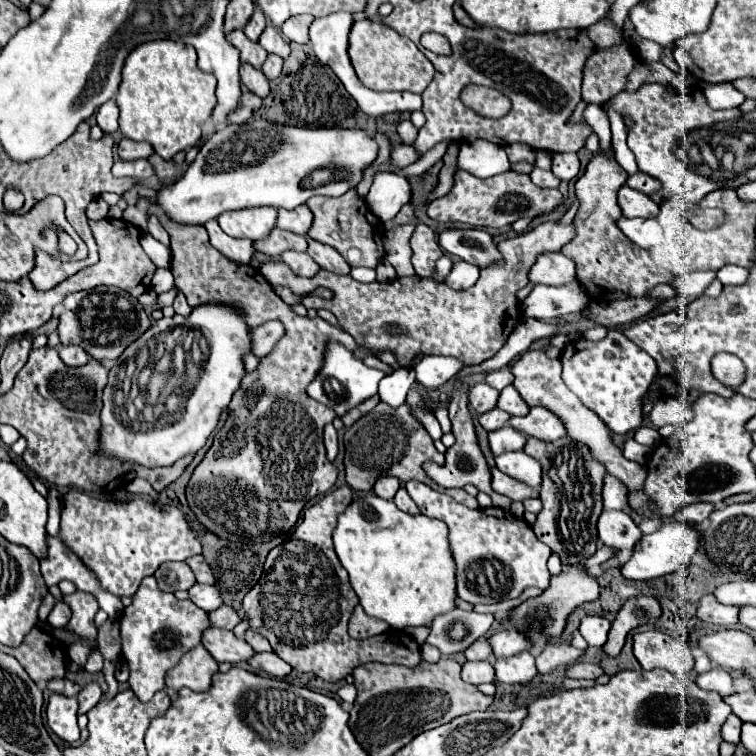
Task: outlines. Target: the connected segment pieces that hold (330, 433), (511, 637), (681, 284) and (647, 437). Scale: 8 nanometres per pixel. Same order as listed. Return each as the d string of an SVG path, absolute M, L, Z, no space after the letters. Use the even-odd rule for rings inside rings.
M332 423L324 427L324 445L326 445L326 457L330 461L334 461L336 453L338 453L338 441L336 441L336 429Z
M514 629L494 633L492 637L488 637L488 643L492 647L492 661L510 657L512 653L520 653L524 649L530 649L530 643L526 641L526 637Z
M700 271L700 273L692 273L692 275L682 275L674 279L674 285L678 289L680 295L688 297L688 299L696 299L700 295L704 295L706 287L716 279L716 271Z
M640 427L640 429L636 431L634 439L636 439L638 443L644 443L646 447L656 447L656 445L662 441L658 429L652 429L652 427Z

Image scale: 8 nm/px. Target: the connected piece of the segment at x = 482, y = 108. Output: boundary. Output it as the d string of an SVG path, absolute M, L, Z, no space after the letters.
M469 84L463 89L460 99L466 107L490 119L504 117L510 111L510 99L488 87Z

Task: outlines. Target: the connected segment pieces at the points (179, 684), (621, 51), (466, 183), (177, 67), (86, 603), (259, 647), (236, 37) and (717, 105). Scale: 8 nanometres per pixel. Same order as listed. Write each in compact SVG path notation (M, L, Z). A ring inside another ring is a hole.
M196 645L182 655L176 667L166 673L166 687L174 691L180 691L182 687L192 691L206 691L216 671L218 663L212 659L212 655L202 645Z
M622 41L606 49L596 49L584 65L582 101L602 105L606 99L626 89L626 77L634 71L638 53L632 45Z
M458 169L454 173L454 187L446 197L434 199L428 207L428 215L442 223L462 221L472 227L500 229L512 225L520 217L540 217L556 211L562 205L562 193L558 189L542 189L530 181L530 175L518 171L506 171L490 179L478 179L468 171Z
M170 39L148 41L138 45L126 57L116 99L106 101L98 109L96 121L104 133L116 133L120 123L124 137L150 143L154 153L158 153L164 161L170 161L176 153L190 149L200 141L202 127L216 103L214 89L216 77L198 69L196 49L192 45Z
M76 591L70 597L64 597L64 603L70 605L72 609L72 619L68 623L68 629L72 629L74 633L88 637L88 639L96 639L94 635L94 615L100 609L96 597L92 593L84 593L84 591Z
M248 629L248 631L246 631L246 643L248 643L250 647L254 647L254 649L256 649L256 653L258 653L258 651L272 651L270 643L268 643L262 635L254 633L252 629Z
M232 31L226 35L226 39L240 51L242 63L250 63L254 69L260 69L264 65L268 53L258 43L252 43L242 31Z
M702 83L702 93L712 109L732 109L744 101L744 95L732 83Z

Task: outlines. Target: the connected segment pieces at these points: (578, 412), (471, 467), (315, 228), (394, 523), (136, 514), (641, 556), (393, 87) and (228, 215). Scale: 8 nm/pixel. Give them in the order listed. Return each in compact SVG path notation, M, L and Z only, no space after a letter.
M526 351L522 353L514 363L512 363L512 373L514 373L514 387L516 391L522 395L522 399L526 401L528 407L540 405L550 409L556 417L560 417L560 421L566 425L566 437L572 441L578 441L582 445L586 445L590 449L590 455L606 467L606 471L614 477L618 477L618 481L622 481L628 489L628 505L634 513L638 513L642 519L646 519L646 509L650 509L648 505L648 497L642 493L642 481L646 479L646 467L634 461L628 461L622 455L622 449L612 441L610 429L606 429L606 423L602 419L598 419L598 415L594 411L590 411L562 381L562 363L560 359L548 359L544 351Z
M456 389L452 391L452 397L450 397L450 421L452 421L452 433L456 435L456 443L446 451L446 463L442 465L442 469L432 469L428 475L440 485L440 487L464 487L468 483L472 483L474 487L478 487L478 491L484 491L488 493L492 499L492 505L494 507L500 507L506 511L510 510L512 501L499 493L493 491L491 487L490 469L488 469L488 463L478 447L478 441L476 441L476 433L474 433L474 423L472 423L472 417L470 417L470 411L468 411L468 393L466 389Z
M376 133L374 135L374 141L378 143L378 157L364 171L363 180L357 186L357 193L356 187L354 187L354 189L348 189L342 197L320 197L318 195L318 197L310 197L310 201L308 201L308 207L314 213L314 223L312 223L310 231L308 231L308 237L316 239L320 243L326 243L330 247L334 247L346 259L348 259L348 251L354 247L354 249L360 251L360 259L354 259L350 263L354 263L354 265L368 265L368 267L376 267L376 263L384 257L384 247L382 247L382 221L370 213L366 201L360 198L364 198L369 191L375 170L378 170L374 169L376 163L379 163L380 168L383 168L383 170L385 167L386 171L394 171L389 166L390 139L388 139L388 135L386 133Z
M368 493L364 497L358 497L352 501L352 505L346 509L346 513L342 513L338 517L338 527L334 529L334 549L336 549L336 555L338 559L342 561L344 569L348 571L350 575L350 583L360 599L360 605L364 607L364 611L370 615L370 617L376 617L376 619L382 619L386 621L390 627L394 629L406 629L406 627L418 627L418 625L430 625L434 621L434 617L438 615L444 615L452 609L456 609L456 565L454 565L454 557L450 553L450 539L448 539L448 525L444 521L438 521L438 519L430 519L426 515L408 515L404 511L400 511L392 501L386 501L386 499L378 499L374 493Z
M70 489L64 495L60 539L84 561L86 567L94 569L102 589L128 597L132 597L140 581L152 575L162 563L184 561L202 551L178 507L160 507L140 497L126 503L106 501L76 489Z
M670 521L666 525L662 525L658 531L644 535L636 547L634 547L634 555L622 565L622 575L624 579L630 581L650 581L662 575L670 575L682 567L686 567L694 553L698 551L698 531L694 527L690 527L688 521Z
M354 21L350 29L348 55L358 79L374 91L414 91L422 93L434 79L434 65L430 59L406 37L382 23Z
M254 207L240 211L226 211L218 217L218 223L224 233L230 237L246 237L258 241L266 237L276 225L274 207Z

